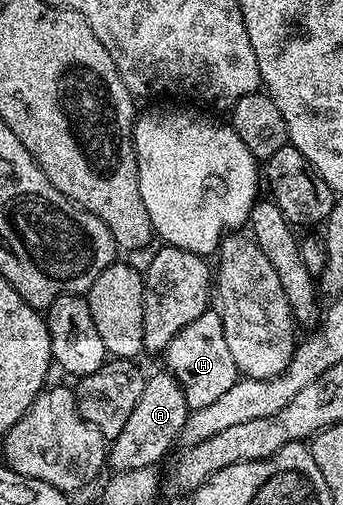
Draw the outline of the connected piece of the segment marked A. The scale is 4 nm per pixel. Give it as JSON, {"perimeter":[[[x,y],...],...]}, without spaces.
{"perimeter":[[[160,372],[146,380],[143,395],[139,395],[139,403],[135,403],[135,411],[131,411],[131,419],[127,419],[123,431],[119,431],[119,435],[112,438],[108,446],[107,465],[114,474],[133,472],[139,468],[154,468],[156,461],[163,460],[165,452],[173,444],[178,444],[191,410],[172,373]]]}

